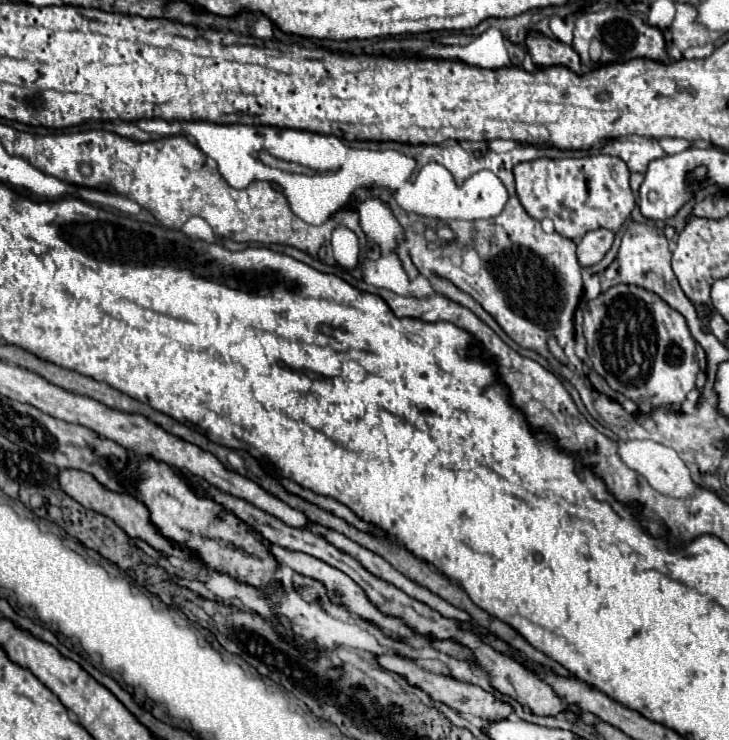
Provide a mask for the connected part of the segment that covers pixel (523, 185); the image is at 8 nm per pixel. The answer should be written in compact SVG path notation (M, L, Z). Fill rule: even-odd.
M594 154L584 158L540 158L514 166L516 196L534 220L550 218L558 234L582 238L590 230L608 228L616 232L636 206L628 186L628 166L624 160Z

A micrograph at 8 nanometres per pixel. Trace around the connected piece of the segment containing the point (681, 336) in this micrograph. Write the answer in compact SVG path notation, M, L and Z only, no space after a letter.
M626 284L608 288L590 300L584 310L584 336L594 370L614 392L624 394L640 406L682 404L686 394L696 388L700 372L696 342L684 316L660 296L654 296L654 292Z

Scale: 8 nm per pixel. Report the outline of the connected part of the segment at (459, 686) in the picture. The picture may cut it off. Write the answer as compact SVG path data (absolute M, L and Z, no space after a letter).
M378 656L378 662L382 668L390 670L390 672L396 672L396 674L402 674L410 684L414 686L420 686L424 692L428 692L432 696L432 700L436 702L444 702L448 704L450 708L462 712L462 714L472 714L472 716L478 716L482 720L504 720L508 718L514 710L508 702L502 702L498 698L494 698L490 692L482 690L480 686L474 686L474 684L468 684L468 682L460 682L456 678L446 678L446 676L436 676L436 674L430 674L418 666L414 666L412 662L406 662L402 658L394 658L394 656Z

